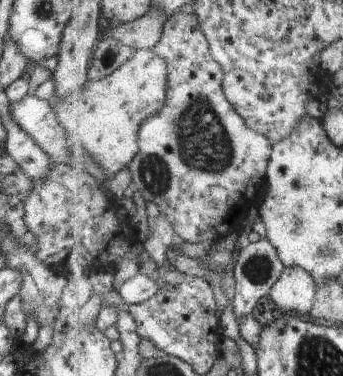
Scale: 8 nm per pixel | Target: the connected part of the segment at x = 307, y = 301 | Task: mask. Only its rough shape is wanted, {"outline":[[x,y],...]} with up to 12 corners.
{"outline":[[285,267],[270,290],[277,312],[308,313],[317,283]]}

